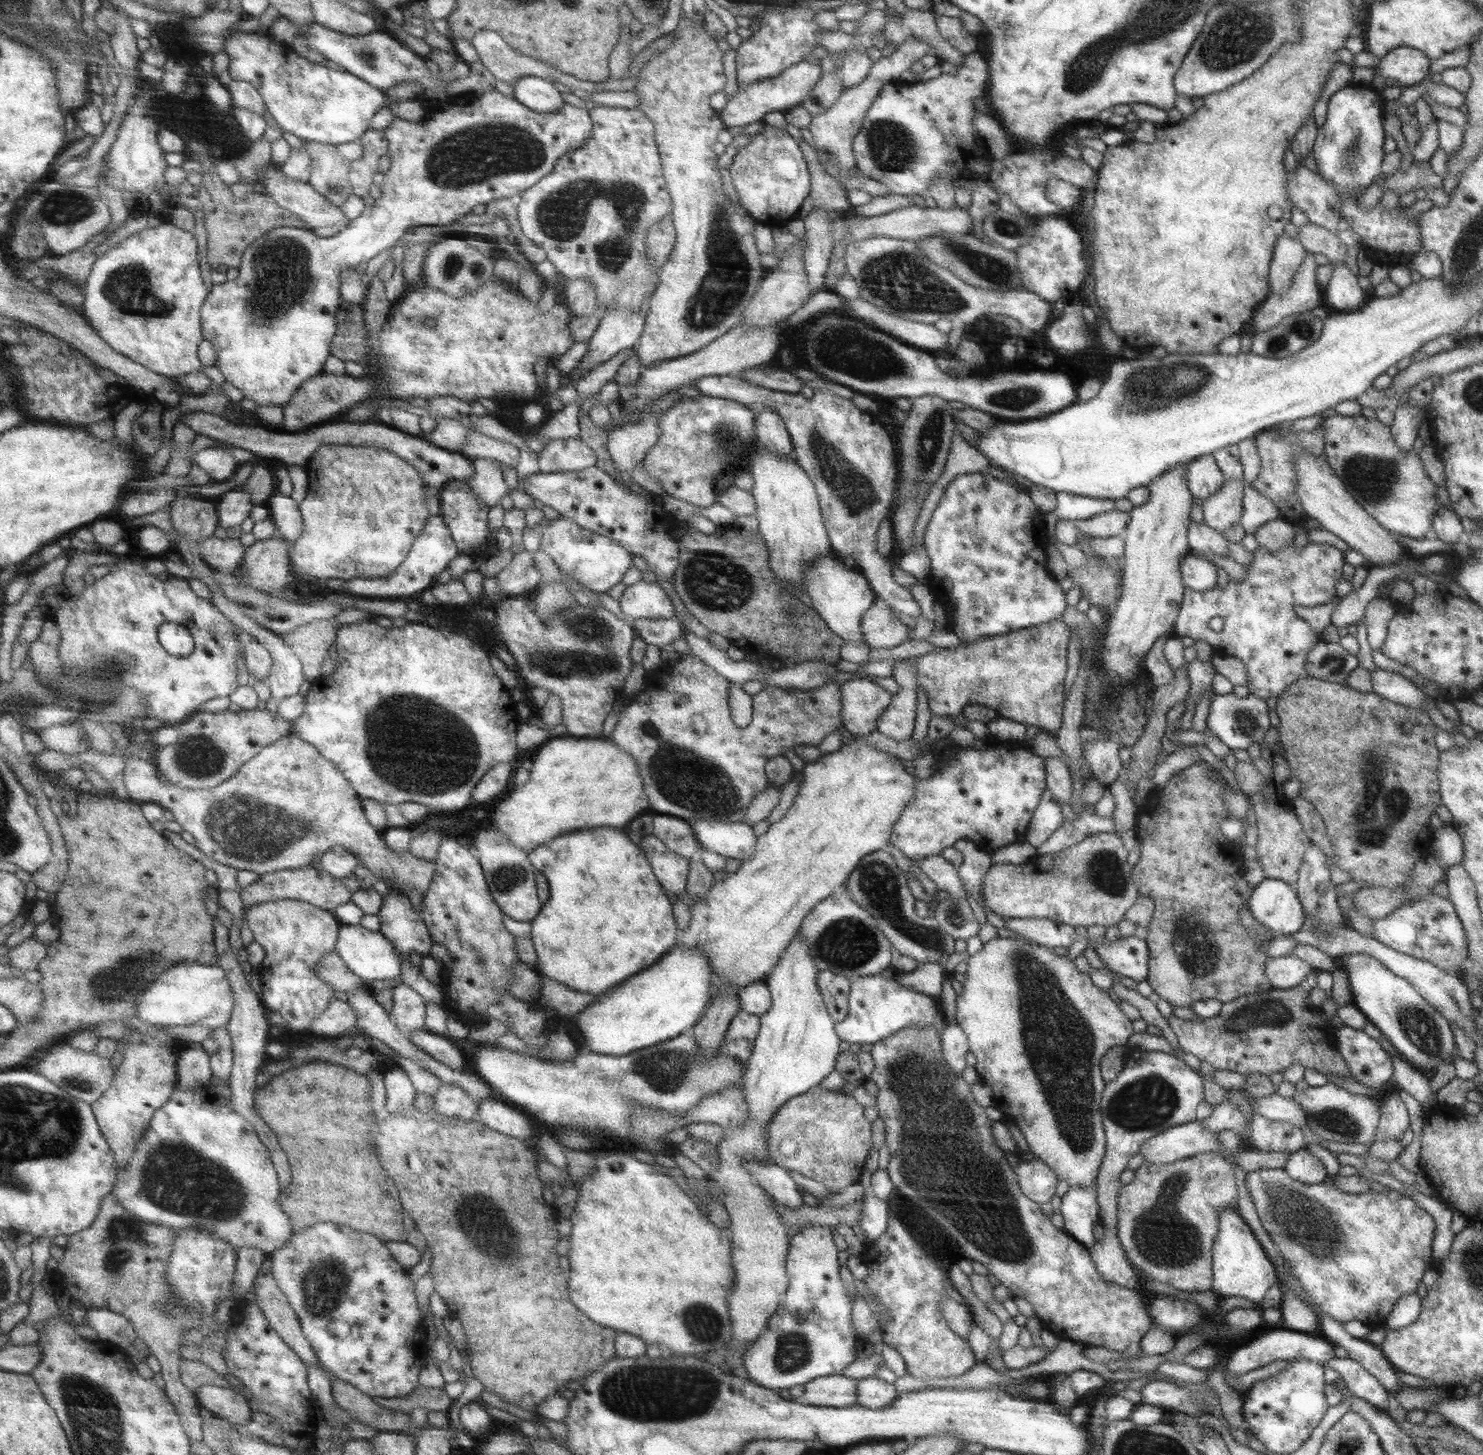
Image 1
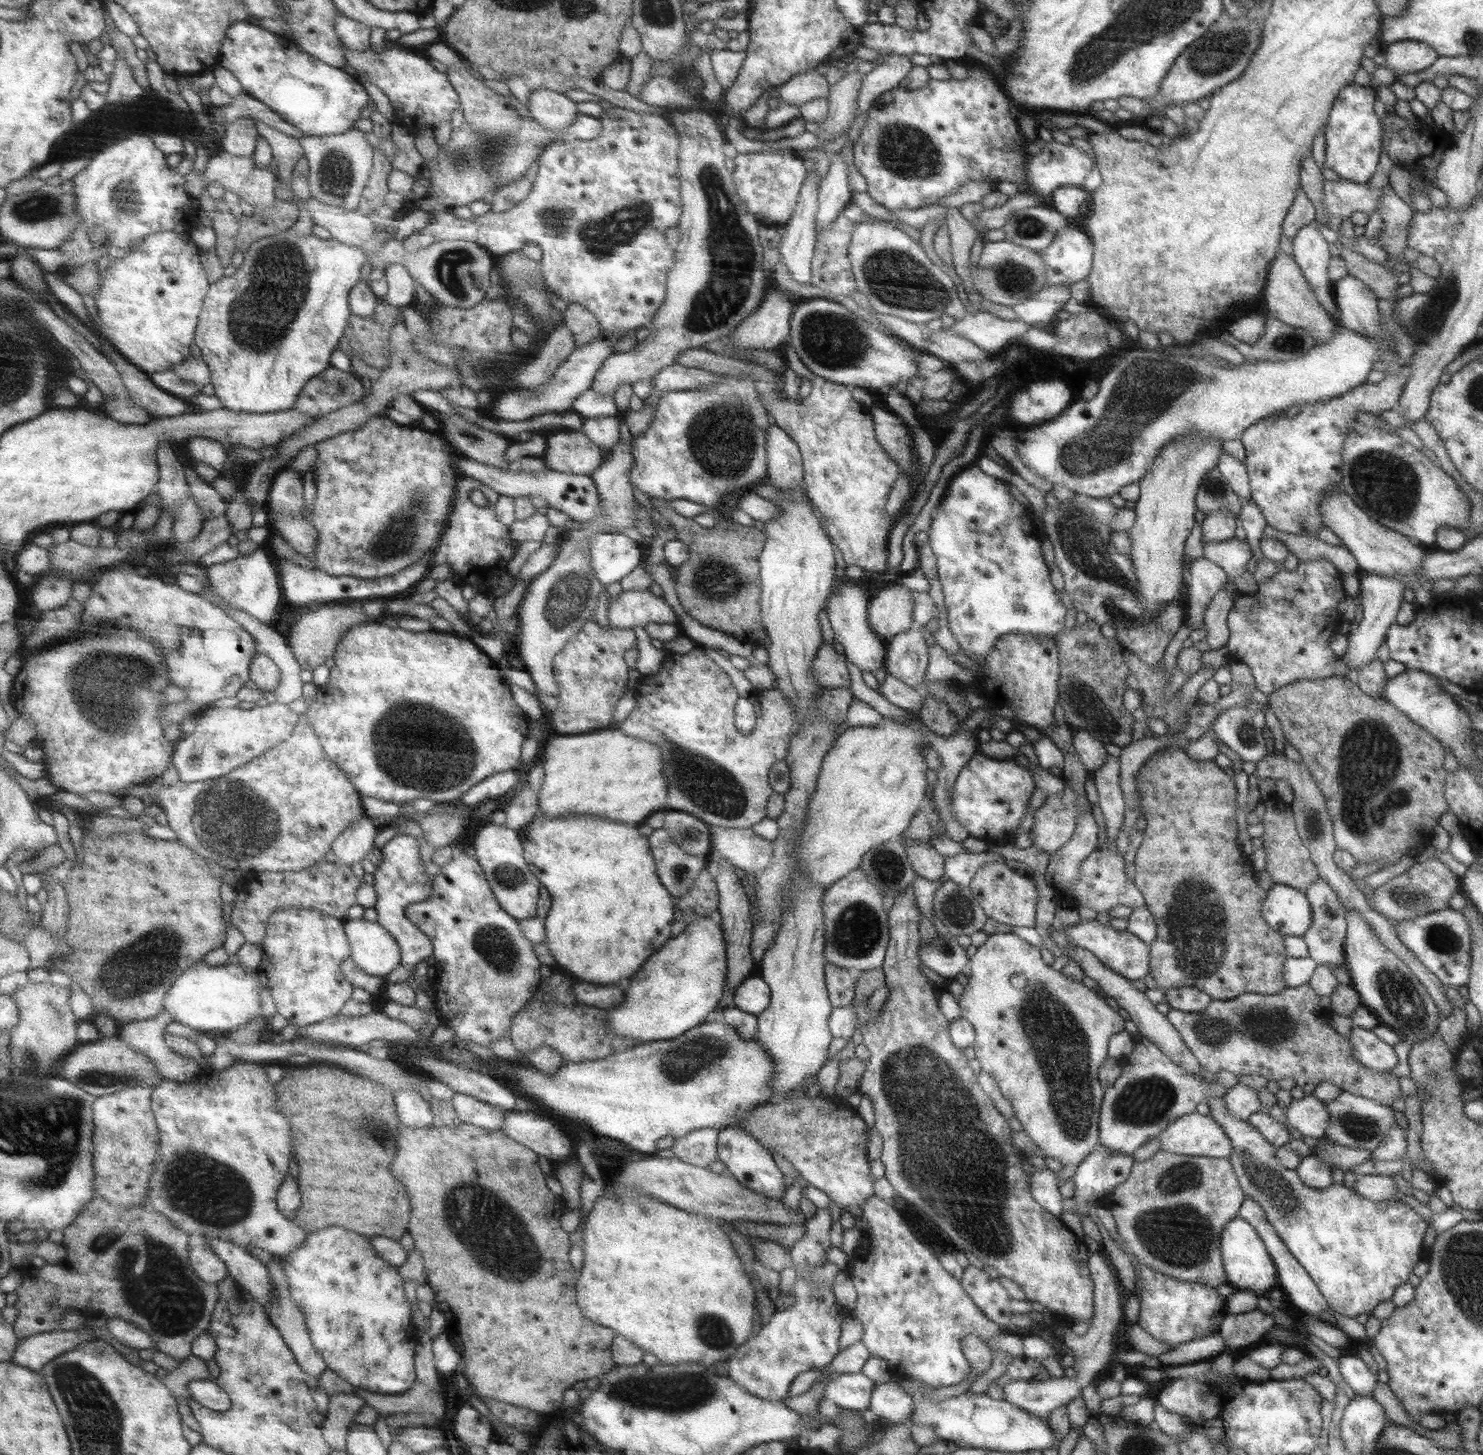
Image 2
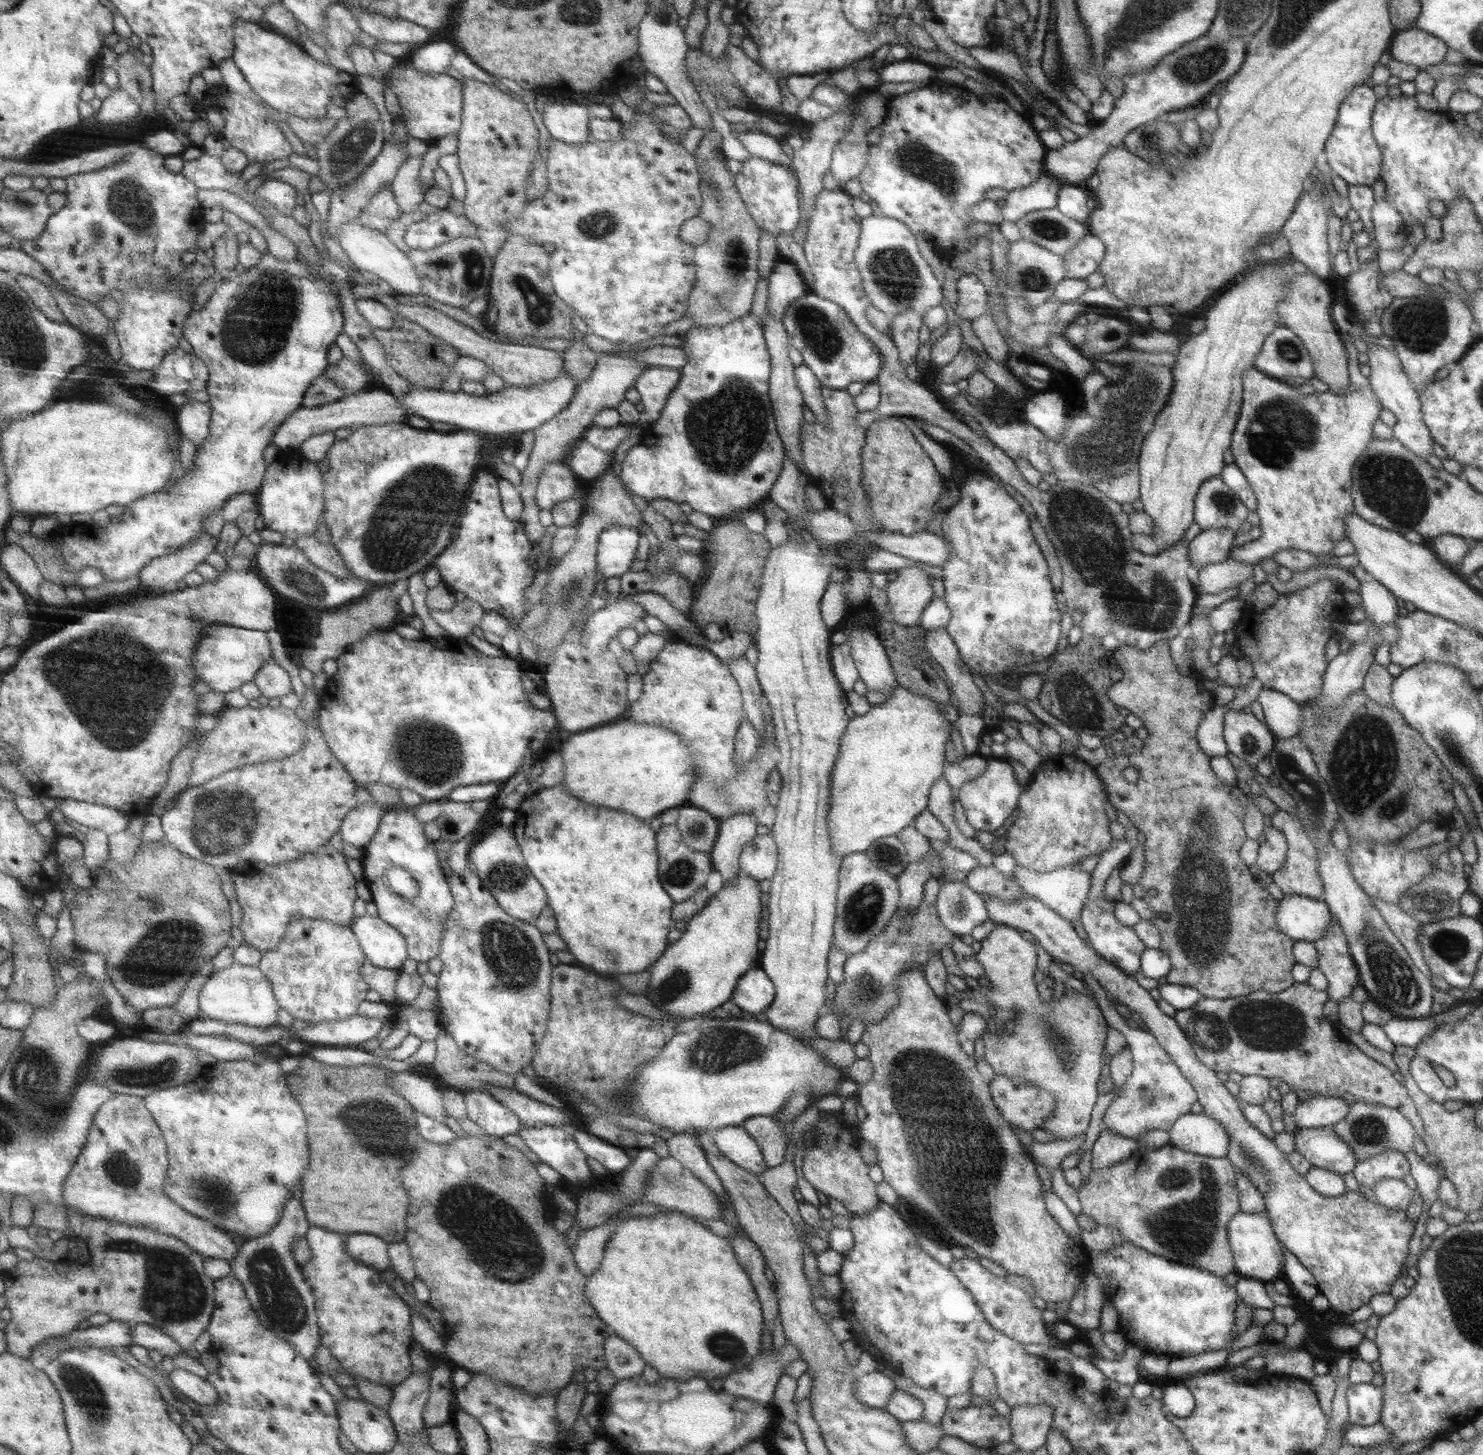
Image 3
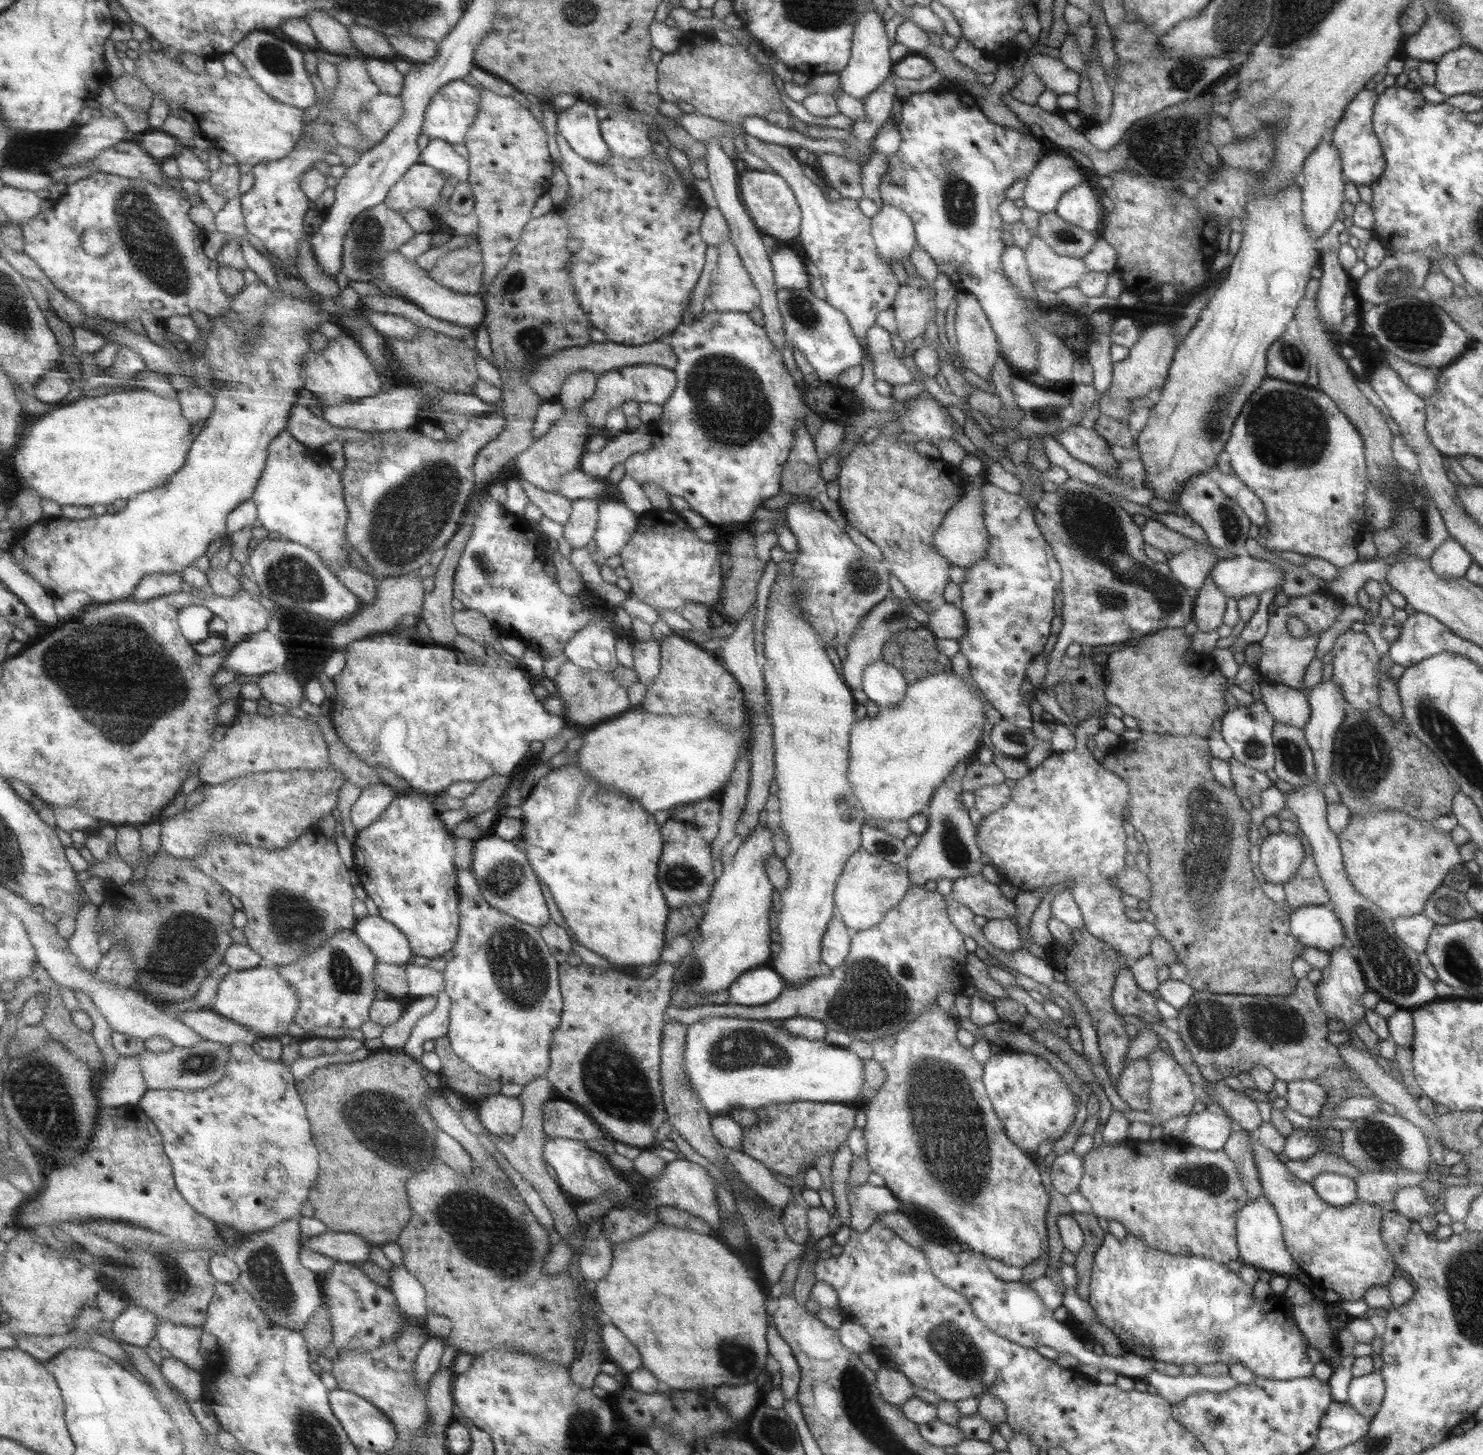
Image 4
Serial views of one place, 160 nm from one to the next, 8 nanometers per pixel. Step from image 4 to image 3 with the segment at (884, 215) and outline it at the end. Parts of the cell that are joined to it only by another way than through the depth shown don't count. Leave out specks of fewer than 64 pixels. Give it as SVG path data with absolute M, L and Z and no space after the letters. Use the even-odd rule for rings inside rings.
M886 215L863 218L855 261L863 278L863 288L878 310L895 316L912 309L924 316L931 308L940 306L942 285L920 255L916 235L904 222Z

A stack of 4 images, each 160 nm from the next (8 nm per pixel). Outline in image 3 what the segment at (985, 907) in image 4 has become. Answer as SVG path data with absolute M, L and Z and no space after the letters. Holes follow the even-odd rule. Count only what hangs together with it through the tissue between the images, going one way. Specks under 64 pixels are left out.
M1026 896L1024 900L1014 902L984 898L984 903L988 919L994 924L1028 931L1054 959L1068 962L1079 971L1079 975L1091 972L1112 999L1142 1016L1148 1032L1157 1038L1160 1046L1180 1067L1188 1082L1192 1083L1203 1112L1224 1126L1229 1137L1228 1160L1262 1193L1265 1210L1279 1241L1313 1274L1319 1292L1326 1296L1332 1308L1346 1314L1352 1313L1360 1306L1368 1305L1375 1294L1391 1292L1392 1283L1405 1273L1408 1242L1416 1224L1404 1210L1371 1202L1360 1191L1347 1191L1332 1198L1316 1192L1305 1175L1294 1170L1287 1155L1277 1148L1274 1140L1268 1139L1248 1122L1239 1100L1218 1079L1217 1072L1197 1057L1178 1021L1158 1008L1156 1000L1136 978L1100 957L1080 939L1074 926L1034 898Z

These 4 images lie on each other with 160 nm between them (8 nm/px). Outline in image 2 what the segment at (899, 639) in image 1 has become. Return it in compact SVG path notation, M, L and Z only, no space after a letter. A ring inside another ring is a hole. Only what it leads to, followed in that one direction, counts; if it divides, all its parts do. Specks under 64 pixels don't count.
M888 584L878 595L869 602L869 623L872 630L888 642L895 634L906 632L914 627L913 622L914 599L913 590L906 585Z

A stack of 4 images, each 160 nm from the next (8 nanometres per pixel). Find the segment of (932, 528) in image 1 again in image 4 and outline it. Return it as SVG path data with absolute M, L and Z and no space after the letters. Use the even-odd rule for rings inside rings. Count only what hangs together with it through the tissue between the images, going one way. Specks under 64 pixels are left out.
M988 482L980 485L984 497L984 526L989 535L988 554L980 562L964 567L966 581L961 583L962 607L966 616L965 637L958 640L960 652L969 662L971 676L977 687L990 704L1004 719L1008 719L1021 729L1032 729L1032 711L1026 702L1025 693L1030 693L1026 682L1029 663L1043 652L1051 634L1051 620L1054 612L1054 598L1063 579L1060 563L1055 552L1041 534L1035 520L1034 510L1026 498L1020 494L1006 492Z

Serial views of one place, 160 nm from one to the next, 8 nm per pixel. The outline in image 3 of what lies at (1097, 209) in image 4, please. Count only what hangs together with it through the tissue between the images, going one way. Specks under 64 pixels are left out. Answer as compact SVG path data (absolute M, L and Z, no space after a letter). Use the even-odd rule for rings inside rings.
M1065 184L1058 195L1058 210L1076 222L1087 224L1093 211L1088 207L1088 190L1082 185Z

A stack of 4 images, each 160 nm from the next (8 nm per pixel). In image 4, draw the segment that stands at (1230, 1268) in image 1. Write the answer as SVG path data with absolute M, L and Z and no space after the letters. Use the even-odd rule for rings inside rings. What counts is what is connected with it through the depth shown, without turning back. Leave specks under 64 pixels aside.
M1264 1194L1257 1199L1248 1201L1248 1204L1238 1212L1236 1234L1240 1253L1239 1258L1244 1264L1266 1270L1271 1274L1283 1276L1295 1276L1302 1271L1288 1252L1288 1247L1283 1237L1283 1226L1278 1213Z

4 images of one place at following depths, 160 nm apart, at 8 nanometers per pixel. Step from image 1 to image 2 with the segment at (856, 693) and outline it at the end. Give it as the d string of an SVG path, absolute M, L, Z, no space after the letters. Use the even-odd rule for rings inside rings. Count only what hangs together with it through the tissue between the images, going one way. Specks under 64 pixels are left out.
M888 675L883 682L880 682L878 692L894 704L910 712L916 712L924 706L924 698L915 688L909 687L898 678Z

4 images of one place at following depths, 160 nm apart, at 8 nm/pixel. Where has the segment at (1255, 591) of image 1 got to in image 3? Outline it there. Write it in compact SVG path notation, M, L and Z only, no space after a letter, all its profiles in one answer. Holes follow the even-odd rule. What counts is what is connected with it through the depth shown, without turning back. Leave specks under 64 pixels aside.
M1320 579L1293 593L1280 594L1274 605L1267 609L1249 606L1237 626L1238 643L1243 646L1240 648L1245 652L1243 657L1248 658L1255 675L1266 688L1286 694L1297 703L1319 696L1329 664L1325 648L1336 632L1332 623L1345 620L1351 609L1344 601L1344 591L1339 583Z

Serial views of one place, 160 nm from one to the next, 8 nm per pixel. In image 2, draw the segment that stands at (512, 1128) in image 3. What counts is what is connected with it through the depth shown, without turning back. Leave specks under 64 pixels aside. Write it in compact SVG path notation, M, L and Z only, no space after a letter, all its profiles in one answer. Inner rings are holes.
M457 1093L451 1106L456 1108L461 1121L486 1130L502 1130L507 1115L506 1111L464 1093Z

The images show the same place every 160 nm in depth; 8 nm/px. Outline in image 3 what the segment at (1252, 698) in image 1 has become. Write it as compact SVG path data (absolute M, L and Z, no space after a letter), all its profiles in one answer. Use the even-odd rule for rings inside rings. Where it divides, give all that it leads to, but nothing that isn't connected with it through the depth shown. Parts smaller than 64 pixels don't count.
M1237 708L1230 709L1224 715L1223 733L1229 752L1239 756L1251 766L1256 766L1271 753L1276 739L1265 721L1258 720L1252 712L1246 713Z

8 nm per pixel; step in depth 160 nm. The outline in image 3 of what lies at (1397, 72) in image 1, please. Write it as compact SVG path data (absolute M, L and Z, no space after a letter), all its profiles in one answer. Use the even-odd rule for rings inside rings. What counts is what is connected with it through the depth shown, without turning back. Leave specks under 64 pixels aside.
M1414 28L1399 30L1389 51L1396 60L1420 68L1443 62L1448 49L1440 38Z

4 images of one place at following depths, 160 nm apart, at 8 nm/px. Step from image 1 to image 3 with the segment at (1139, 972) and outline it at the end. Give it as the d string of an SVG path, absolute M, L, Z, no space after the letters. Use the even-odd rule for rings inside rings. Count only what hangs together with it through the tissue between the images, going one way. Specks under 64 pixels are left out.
M1105 897L1098 898L1098 900L1087 898L1080 920L1092 947L1098 954L1117 966L1123 973L1136 974L1136 972L1140 972L1141 956L1147 947L1135 934L1132 927L1124 926L1116 920L1114 903L1109 902Z

